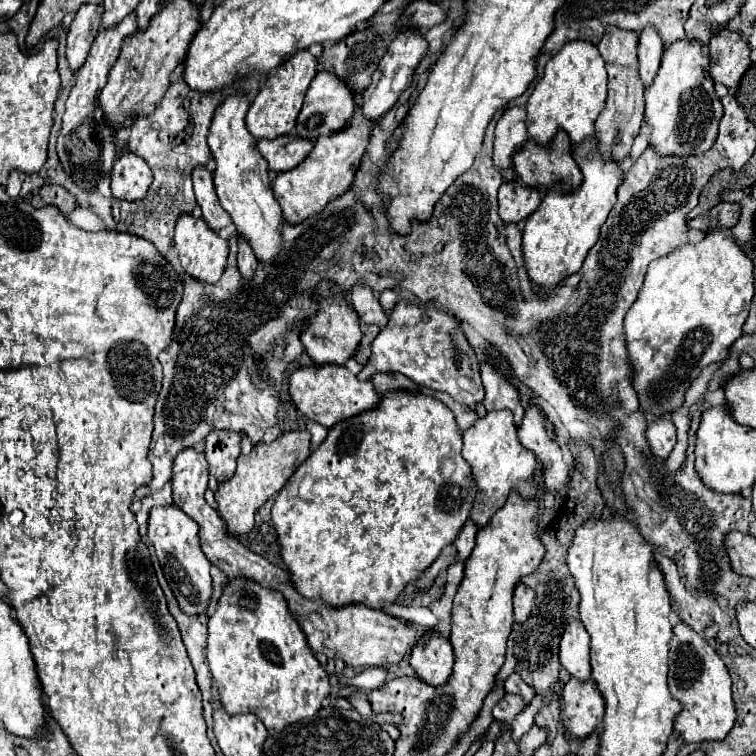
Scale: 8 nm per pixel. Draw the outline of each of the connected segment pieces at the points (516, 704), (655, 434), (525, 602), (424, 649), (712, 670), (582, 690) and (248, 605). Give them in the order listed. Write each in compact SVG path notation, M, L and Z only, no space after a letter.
M506 694L506 696L494 706L492 714L494 714L496 720L502 720L502 722L508 722L508 724L510 724L524 708L526 708L526 702L522 700L522 696L518 696L518 694Z
M660 416L660 420L654 420L646 430L646 438L654 454L658 454L660 458L668 458L676 444L676 426L672 418Z
M518 584L514 592L514 620L520 624L528 620L528 616L532 616L534 606L536 606L536 592L532 592L532 588L528 588L526 584Z
M428 630L426 642L418 644L412 650L410 666L416 670L418 678L426 680L426 684L432 686L446 684L454 666L452 644L446 638L442 638L438 632Z
M678 622L674 626L674 638L670 642L670 672L668 684L674 698L678 698L684 708L674 718L674 730L684 738L686 744L702 740L722 740L736 722L736 710L730 692L730 676L716 654L714 648L700 634L692 632L688 624Z
M574 680L564 686L564 726L568 736L586 738L602 722L604 698L594 680Z
M248 578L228 580L222 588L222 596L214 604L214 610L208 618L208 666L210 674L216 680L220 702L228 714L256 714L270 734L284 730L288 724L294 724L302 718L312 718L320 708L324 698L330 694L328 674L320 662L308 652L308 640L300 632L300 624L292 620L288 612L288 602L276 590L264 588Z

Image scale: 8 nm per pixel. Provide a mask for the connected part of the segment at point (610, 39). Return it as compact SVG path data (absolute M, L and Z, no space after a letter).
M608 26L598 44L608 70L608 96L606 96L606 108L604 112L600 112L596 120L596 138L600 140L600 152L618 162L622 162L630 154L630 146L640 130L640 122L644 116L646 88L644 84L640 84L640 74L636 72L636 64L638 64L636 46L638 46L638 34L616 26Z

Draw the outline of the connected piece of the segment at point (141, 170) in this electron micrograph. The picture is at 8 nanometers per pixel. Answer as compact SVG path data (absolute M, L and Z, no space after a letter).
M122 154L112 168L112 194L118 200L142 200L152 184L148 164L136 154Z

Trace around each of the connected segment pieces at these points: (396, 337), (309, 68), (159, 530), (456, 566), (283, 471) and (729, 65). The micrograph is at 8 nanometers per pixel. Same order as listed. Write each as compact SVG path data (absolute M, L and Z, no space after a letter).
M400 300L396 304L396 308L392 308L388 324L380 330L380 334L370 344L370 350L372 350L372 356L370 356L370 362L364 366L364 370L358 374L360 380L368 380L376 372L400 372L400 374L408 376L414 384L448 392L456 402L466 404L470 408L474 408L478 402L484 400L484 384L480 380L478 358L462 330L462 322L448 310L438 308L434 302L416 306L408 300Z
M298 50L292 58L288 58L284 64L280 64L268 76L266 88L258 92L258 96L254 98L254 102L246 114L246 126L256 140L276 138L280 134L288 134L294 128L296 116L298 116L302 102L304 102L304 96L306 96L306 90L318 72L316 64L318 64L316 58L308 50Z
M176 504L154 506L148 520L148 538L154 544L158 562L164 570L164 576L186 614L202 614L212 596L212 576L210 560L202 554L198 542L198 524L192 522Z
M458 560L458 562L454 562L454 564L448 566L448 570L446 570L446 580L448 580L450 586L458 586L460 580L462 580L462 576L464 576L464 562Z
M294 430L294 432L284 432L278 440L270 442L270 444L258 442L248 456L238 458L238 468L236 468L236 474L232 476L232 480L220 482L218 490L214 492L214 498L218 504L218 514L226 522L230 536L248 534L254 528L254 524L256 524L254 516L256 516L258 508L270 496L274 496L288 482L288 478L296 472L296 468L306 460L306 456L310 454L308 446L310 446L310 432Z
M722 28L712 36L710 44L710 76L728 88L738 86L742 74L750 66L750 44L736 30Z

